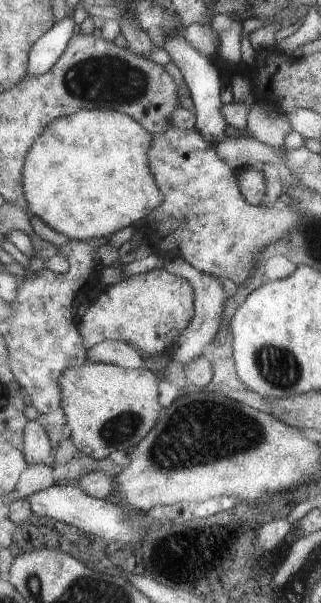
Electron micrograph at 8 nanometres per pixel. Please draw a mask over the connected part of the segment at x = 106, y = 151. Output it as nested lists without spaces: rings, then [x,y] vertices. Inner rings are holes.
[[[90,108],[53,120],[37,136],[25,156],[21,180],[25,200],[33,215],[71,240],[109,237],[123,227],[144,220],[163,201],[163,193],[149,169],[151,135],[128,114]]]

